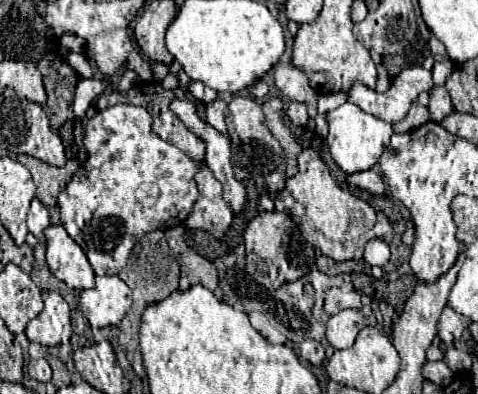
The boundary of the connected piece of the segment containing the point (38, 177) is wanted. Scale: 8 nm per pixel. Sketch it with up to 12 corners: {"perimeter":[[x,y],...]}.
{"perimeter":[[17,156],[31,172],[37,198],[55,206],[59,192],[79,168],[49,166],[33,156]]}

